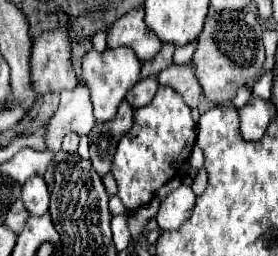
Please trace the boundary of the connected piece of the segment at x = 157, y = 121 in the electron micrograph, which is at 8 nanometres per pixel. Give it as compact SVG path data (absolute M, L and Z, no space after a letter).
M158 87L156 97L146 107L136 109L134 125L120 139L118 149L114 153L114 159L112 159L112 175L114 175L116 185L118 185L118 197L122 199L128 213L136 213L138 209L146 207L154 199L158 189L164 187L178 173L180 163L188 161L192 147L194 147L194 141L196 141L196 123L190 115L190 107L184 103L182 95L178 91L174 91L172 87Z

